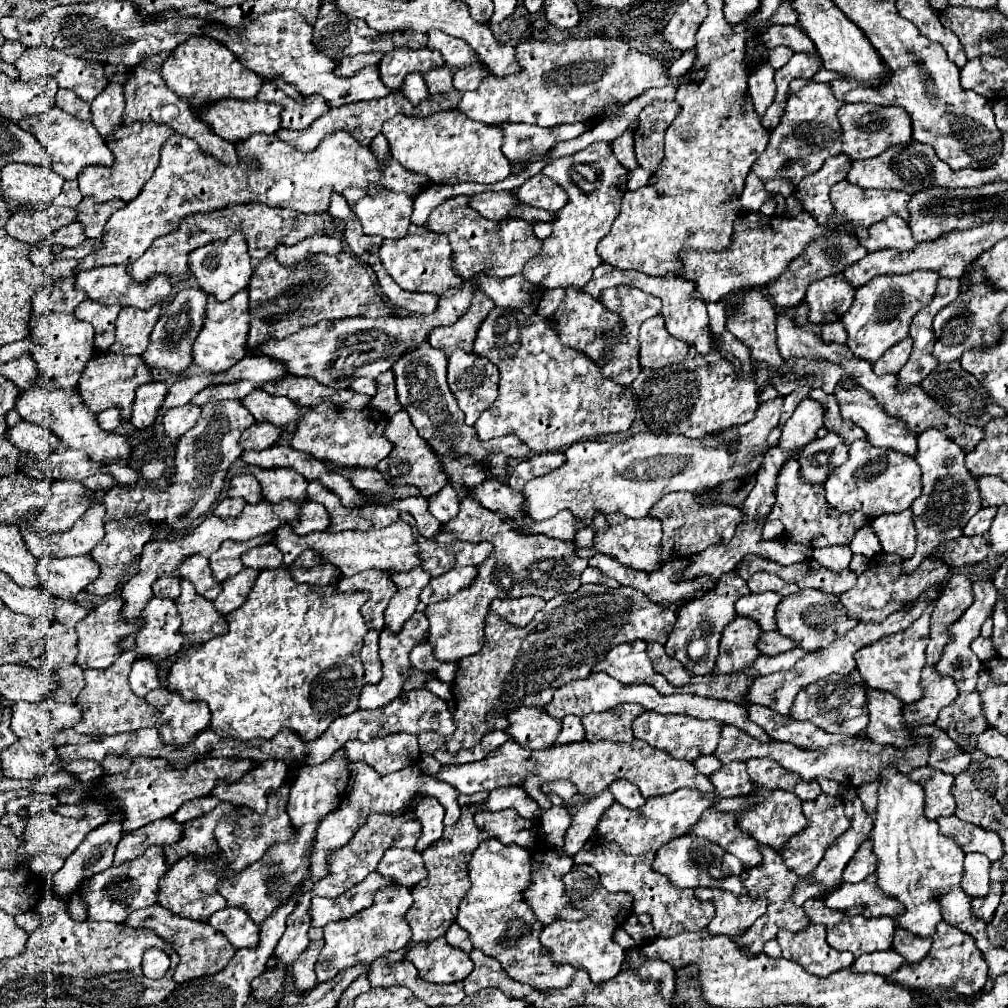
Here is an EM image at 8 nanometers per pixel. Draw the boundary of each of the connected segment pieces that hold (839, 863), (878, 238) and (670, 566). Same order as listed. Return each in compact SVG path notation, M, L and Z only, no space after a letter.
M849 788L849 790L845 792L845 816L851 820L851 828L849 828L841 838L837 838L837 840L827 848L823 860L821 860L805 878L801 878L801 880L795 884L793 894L791 894L791 902L793 902L795 906L801 906L801 904L803 904L805 900L809 900L809 898L823 898L829 890L835 890L835 886L839 886L839 884L843 882L843 870L845 870L847 862L853 858L853 854L855 854L857 848L861 846L861 842L863 842L865 838L869 838L871 828L873 828L873 820L869 818L869 814L865 814L865 810L863 810L863 806L861 806L861 800L859 800L857 794L855 794L855 788Z
M897 216L887 218L885 222L881 222L877 226L857 230L855 236L859 238L861 246L865 246L867 252L877 252L877 250L885 250L885 248L905 252L905 250L913 250L917 246L917 242L913 240L911 228L905 222L901 222L901 218L897 218Z
M577 548L577 554L581 554L583 558L587 558L587 560L589 560L589 566L599 568L605 576L615 578L619 584L625 584L625 586L631 586L631 588L635 588L635 590L641 590L649 600L653 600L653 602L657 602L657 604L663 604L663 606L673 604L673 602L679 602L679 600L683 600L683 598L689 598L689 596L693 596L693 594L699 592L699 590L711 590L711 588L715 586L715 580L709 578L709 576L699 576L699 578L693 578L693 580L675 580L677 572L689 564L687 560L667 562L667 564L663 564L663 566L661 566L659 570L655 570L655 572L639 572L639 570L629 568L629 566L623 566L619 560L615 560L615 558L611 558L611 556L599 554L595 548Z

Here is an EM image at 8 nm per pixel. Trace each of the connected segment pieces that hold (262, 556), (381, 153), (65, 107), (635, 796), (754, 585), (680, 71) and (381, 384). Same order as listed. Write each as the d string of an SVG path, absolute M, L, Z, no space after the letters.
M263 544L247 550L241 556L241 562L245 568L253 568L253 570L277 569L283 566L283 554L281 550L277 550L277 546Z
M377 134L377 138L373 138L373 142L371 142L371 148L373 148L373 152L381 158L381 160L387 160L387 158L391 158L391 152L389 152L389 144L385 142L385 136L383 134Z
M59 89L55 97L55 104L64 112L70 113L80 120L91 119L90 104L81 100L71 90Z
M629 780L613 782L613 786L609 786L609 792L613 794L615 802L623 804L625 808L637 808L637 806L645 804L645 798L637 790L637 786L633 786Z
M755 572L749 580L747 580L747 586L751 592L777 592L777 594L795 594L799 588L793 586L793 584L787 584L787 582L781 582L781 578L777 578L775 574L769 574L769 572Z
M687 50L669 66L669 76L673 80L679 80L679 76L683 76L691 68L691 64L693 64L693 50Z
M387 370L385 374L381 374L381 378L377 378L377 394L371 400L371 406L375 410L381 410L387 416L391 416L391 414L401 410L401 404L397 400L393 370Z

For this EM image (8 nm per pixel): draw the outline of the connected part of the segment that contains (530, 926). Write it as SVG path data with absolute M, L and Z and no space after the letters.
M483 840L469 862L471 888L459 904L459 914L455 922L467 930L473 948L497 958L505 972L533 988L563 988L571 982L575 974L573 966L557 966L545 954L539 942L541 922L533 916L531 908L525 904L521 892L529 886L531 854L521 846L503 846L497 840Z

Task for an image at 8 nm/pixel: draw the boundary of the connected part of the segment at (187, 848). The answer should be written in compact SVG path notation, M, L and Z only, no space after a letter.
M221 802L209 814L203 814L201 818L187 822L185 824L185 838L181 838L181 842L177 842L177 846L165 846L163 848L167 864L171 866L179 858L183 858L185 854L199 854L199 856L215 854L217 848L213 842L213 826L217 824L217 818L221 818L221 814L227 814L229 810L233 810L233 804Z

